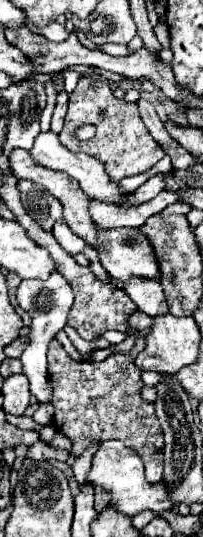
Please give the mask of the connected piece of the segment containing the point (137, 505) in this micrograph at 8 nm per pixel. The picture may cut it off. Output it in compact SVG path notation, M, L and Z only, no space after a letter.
M107 440L99 446L97 454L93 456L93 466L87 478L91 484L103 486L111 494L111 504L127 516L135 516L143 510L153 510L155 514L161 514L175 506L171 504L171 498L167 496L167 484L163 484L163 480L157 484L149 484L145 480L145 468L139 454L127 448L119 440Z

